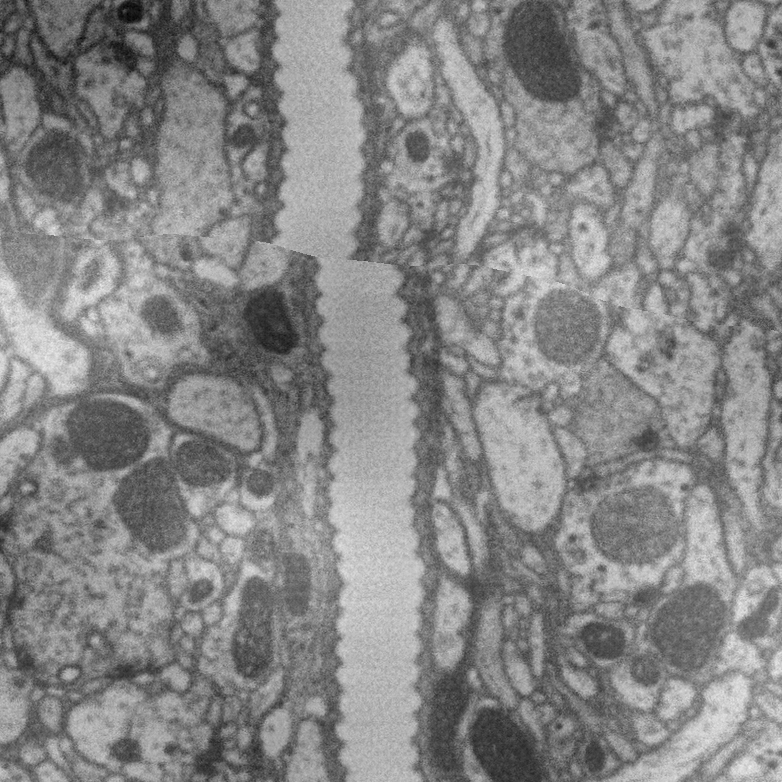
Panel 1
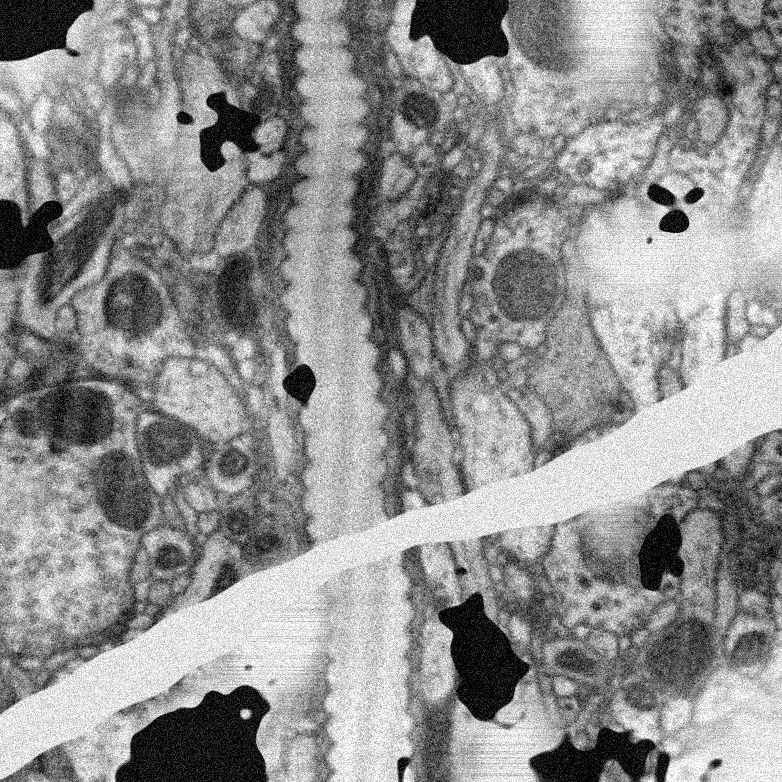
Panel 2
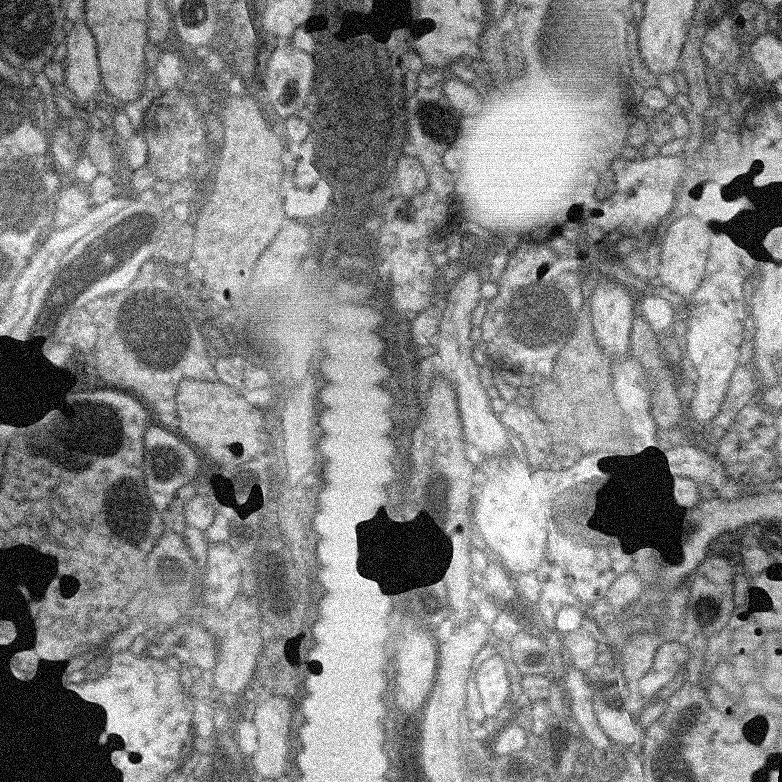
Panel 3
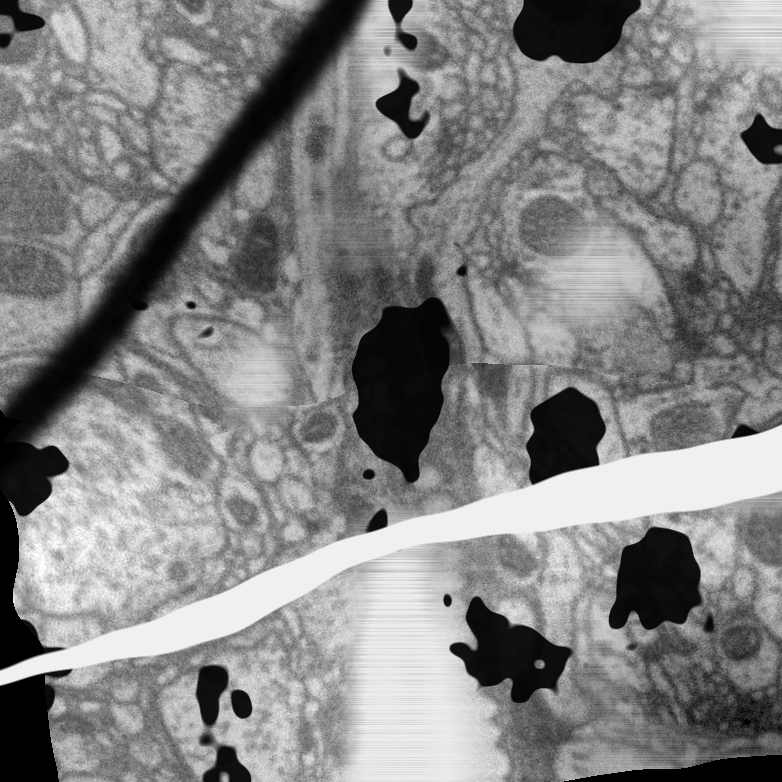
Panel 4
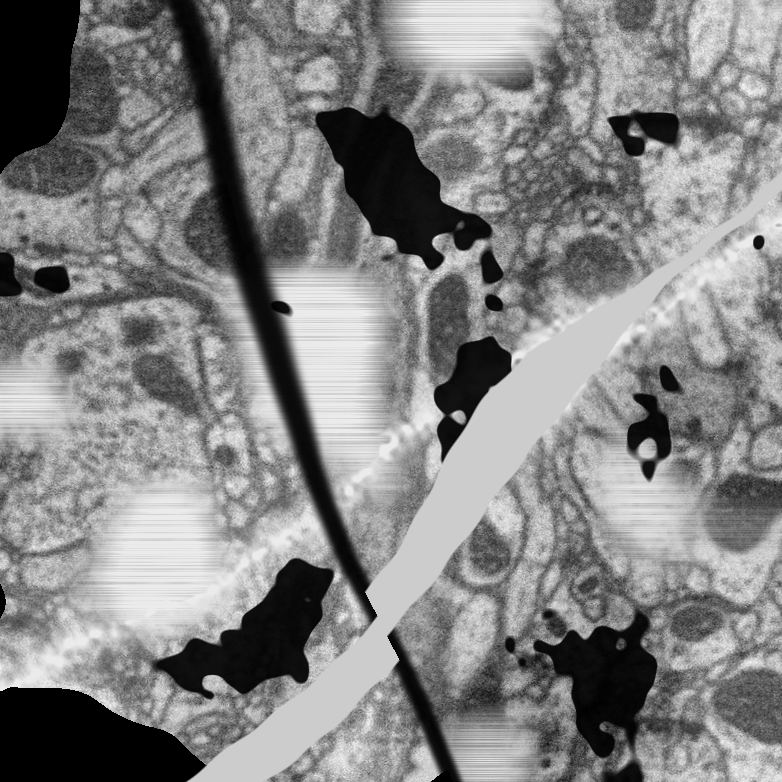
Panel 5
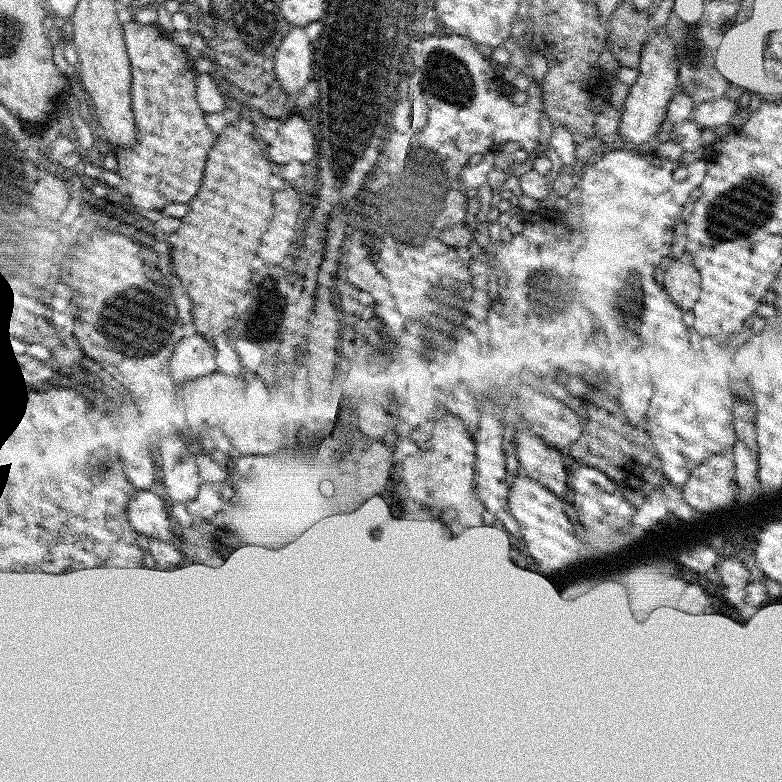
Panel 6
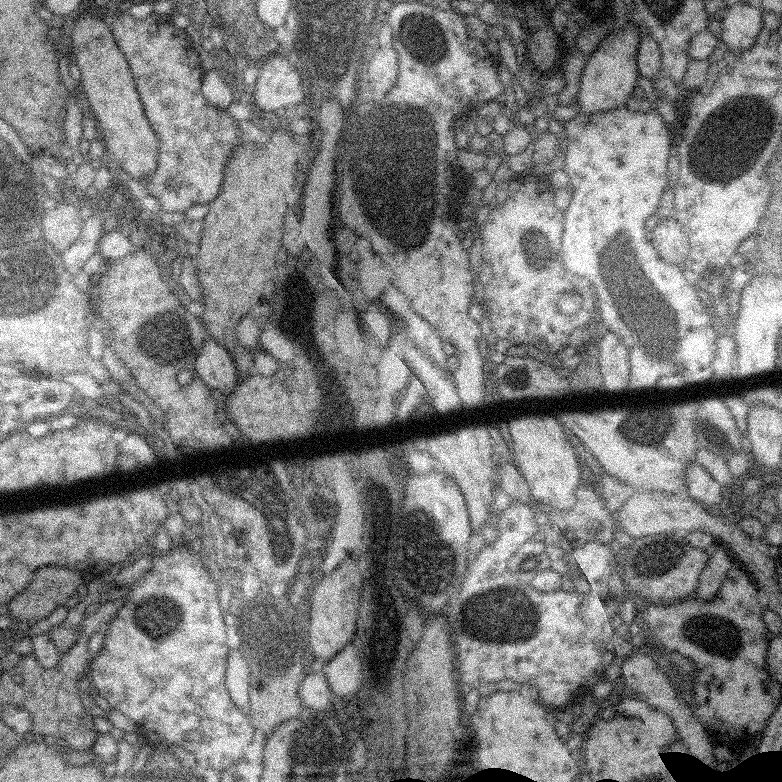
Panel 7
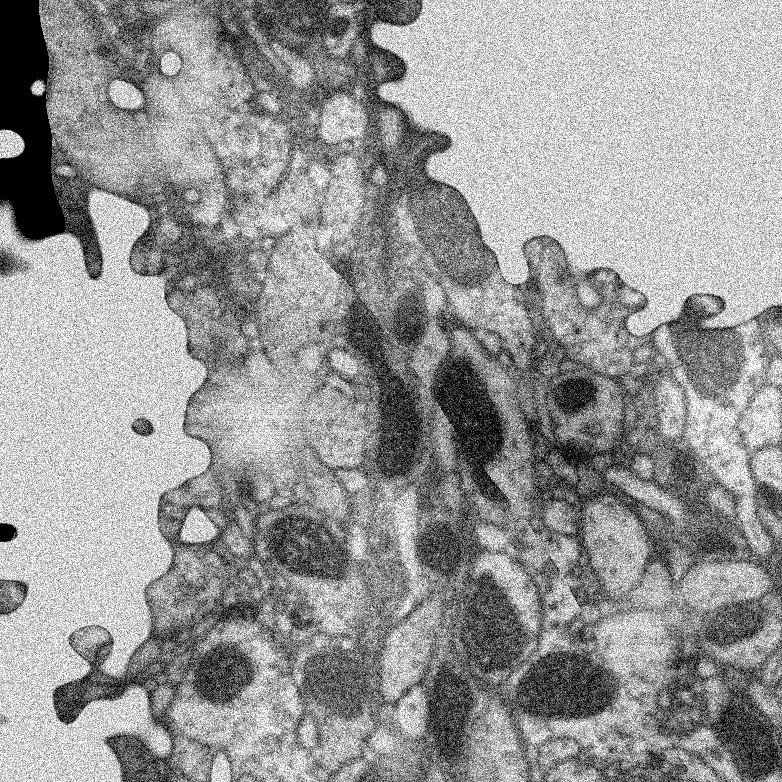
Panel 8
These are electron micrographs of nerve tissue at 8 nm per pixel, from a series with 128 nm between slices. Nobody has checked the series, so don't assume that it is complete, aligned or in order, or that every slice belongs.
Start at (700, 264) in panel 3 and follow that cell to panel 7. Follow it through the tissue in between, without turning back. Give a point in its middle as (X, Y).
(672, 243)

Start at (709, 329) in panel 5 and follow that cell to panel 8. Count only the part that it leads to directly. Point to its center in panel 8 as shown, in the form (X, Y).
(671, 400)

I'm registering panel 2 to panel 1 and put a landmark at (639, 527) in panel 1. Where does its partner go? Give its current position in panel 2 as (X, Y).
(629, 551)

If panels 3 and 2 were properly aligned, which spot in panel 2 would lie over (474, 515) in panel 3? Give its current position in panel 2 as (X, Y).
(463, 473)

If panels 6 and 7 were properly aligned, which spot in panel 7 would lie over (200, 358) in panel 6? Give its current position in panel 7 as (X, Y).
(232, 365)

